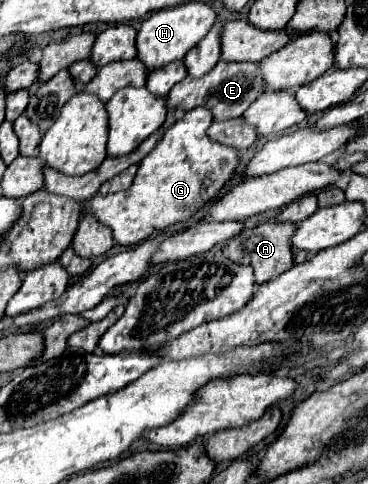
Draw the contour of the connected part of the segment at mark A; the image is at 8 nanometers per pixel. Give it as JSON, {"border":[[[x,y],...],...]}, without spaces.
{"border":[[[268,221],[268,223],[262,223],[252,229],[242,229],[236,237],[226,241],[226,245],[222,247],[222,255],[226,259],[232,259],[238,265],[250,265],[254,269],[254,281],[258,285],[266,283],[270,279],[278,277],[280,273],[288,271],[294,265],[292,247],[288,247],[288,239],[292,237],[294,229],[296,229],[296,225],[292,225],[292,223],[276,223],[276,221]]]}

